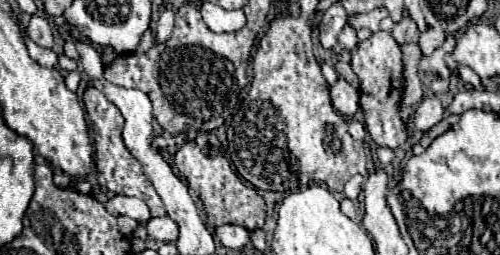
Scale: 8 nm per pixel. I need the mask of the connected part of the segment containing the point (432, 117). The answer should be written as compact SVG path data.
M422 100L414 112L414 128L426 132L442 120L442 104L436 100Z

